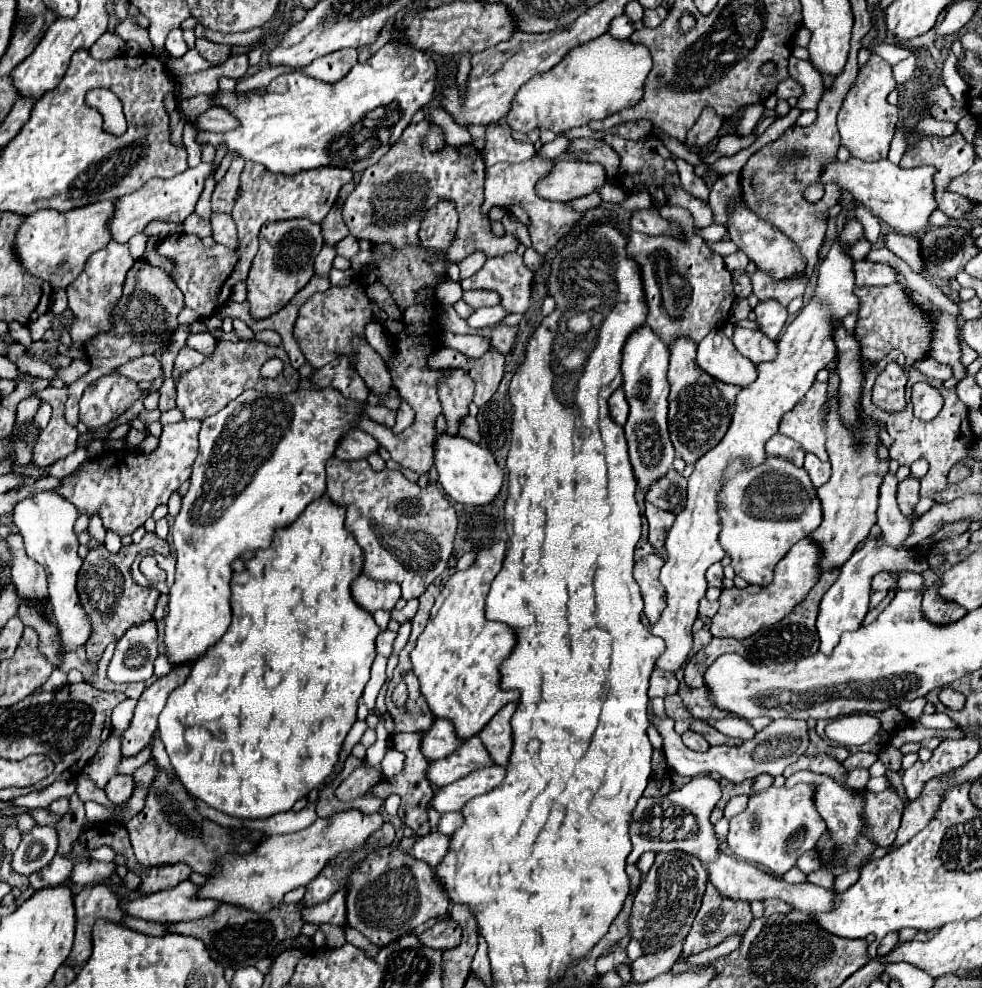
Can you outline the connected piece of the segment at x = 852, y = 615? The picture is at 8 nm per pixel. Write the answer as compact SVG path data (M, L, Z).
M870 539L860 551L856 551L844 565L842 565L842 573L836 579L836 583L826 591L826 595L822 597L820 603L820 615L818 615L818 635L820 635L820 651L824 655L830 655L834 651L834 647L840 641L840 635L844 631L854 631L862 625L866 613L868 613L868 595L870 595L870 581L876 573L880 571L916 571L922 573L926 571L928 559L926 559L926 567L916 559L914 553L906 553L904 549L894 549L884 545L880 539Z

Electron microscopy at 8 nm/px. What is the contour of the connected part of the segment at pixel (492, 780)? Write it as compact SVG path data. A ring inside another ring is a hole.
M486 767L482 771L474 771L438 791L438 795L432 799L432 807L440 813L450 813L450 811L462 811L462 807L478 797L484 795L492 789L496 789L506 777L506 767Z

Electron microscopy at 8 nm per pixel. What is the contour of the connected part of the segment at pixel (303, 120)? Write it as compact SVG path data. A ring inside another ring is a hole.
M390 39L380 51L376 51L366 63L358 63L354 65L348 75L336 83L324 83L324 81L318 81L318 79L312 79L312 77L306 77L302 73L286 73L286 75L280 75L276 77L270 85L268 85L268 91L264 97L258 97L258 95L250 95L250 93L240 93L236 95L234 91L226 93L226 91L218 91L214 95L214 101L222 107L226 107L228 111L236 113L242 121L242 125L230 133L198 133L198 143L212 143L212 145L220 145L220 143L226 143L228 145L228 151L238 151L240 157L244 157L246 161L254 161L254 163L262 163L266 165L266 169L274 171L274 173L286 173L286 175L294 175L302 169L312 169L312 167L320 167L320 165L334 165L334 167L346 167L354 173L362 173L366 171L368 167L372 167L374 163L378 163L382 159L382 155L388 153L388 149L398 141L398 137L402 135L402 131L408 127L410 119L416 115L416 111L420 111L424 105L428 105L434 97L434 91L436 91L436 75L438 75L438 69L436 69L436 63L424 53L424 51L418 51L406 43L400 43L398 39Z

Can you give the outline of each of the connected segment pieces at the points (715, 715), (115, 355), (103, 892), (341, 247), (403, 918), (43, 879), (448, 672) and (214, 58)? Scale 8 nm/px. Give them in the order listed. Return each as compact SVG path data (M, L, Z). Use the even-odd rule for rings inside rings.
M680 685L678 689L678 695L682 697L684 705L694 711L696 717L700 719L724 719L724 717L736 717L732 713L726 713L722 709L718 709L712 699L710 699L710 693L708 689L690 689L688 685Z
M138 259L134 267L128 271L120 301L112 307L112 327L108 331L96 333L92 339L84 343L84 355L90 365L90 371L68 385L70 397L66 401L66 421L70 425L78 423L78 401L90 383L94 383L106 373L116 371L120 365L126 365L136 357L142 357L146 353L154 355L156 351L166 349L178 327L178 315L182 309L184 293L178 289L174 279L166 271L152 267L146 259Z
M104 883L84 887L76 897L76 937L68 957L70 965L82 965L92 955L92 927L96 919L104 917L110 921L122 921L128 915L120 907L118 895Z
M352 235L344 237L342 241L338 241L338 243L336 243L336 253L338 253L340 257L346 257L346 259L352 259L352 257L356 257L356 255L360 253L358 239L356 239L356 237L352 237Z
M396 847L370 853L354 875L350 875L348 883L348 925L358 929L376 947L384 947L400 935L412 933L428 919L443 917L450 904L446 889L436 879L434 871Z
M56 855L48 867L44 867L44 869L30 875L30 887L44 889L44 887L62 885L70 879L72 869L74 869L72 859L68 859L64 855Z
M504 541L480 549L476 561L468 569L454 573L444 583L432 607L428 625L410 655L414 673L420 681L420 691L426 697L430 711L438 719L450 719L458 737L466 739L480 733L506 703L520 699L520 691L500 689L500 665L512 655L516 633L506 623L488 621L484 615L484 597L490 589L490 581L502 567L504 551Z
M198 37L196 39L196 51L212 65L216 63L224 63L232 53L234 53L234 47L232 45L222 45L222 43L214 43L206 37Z

